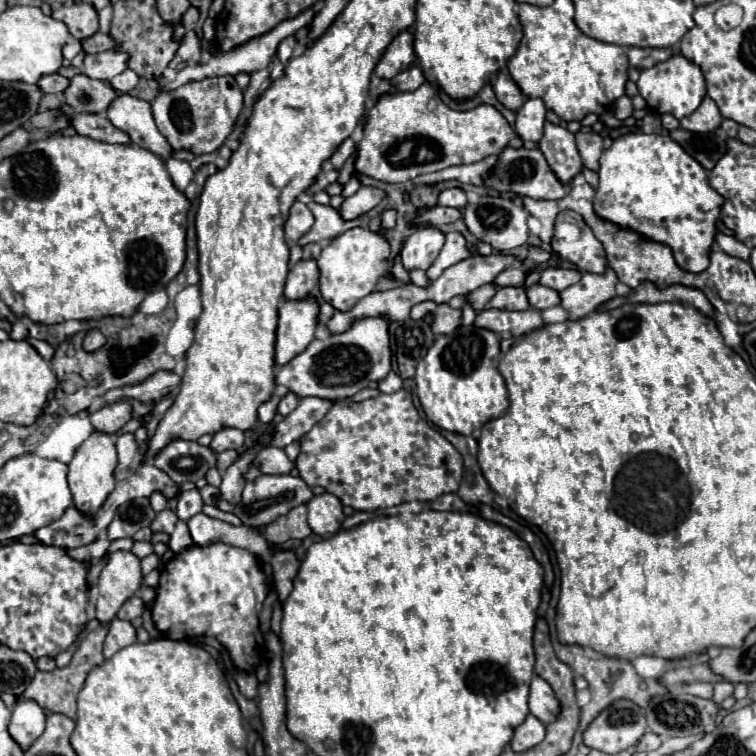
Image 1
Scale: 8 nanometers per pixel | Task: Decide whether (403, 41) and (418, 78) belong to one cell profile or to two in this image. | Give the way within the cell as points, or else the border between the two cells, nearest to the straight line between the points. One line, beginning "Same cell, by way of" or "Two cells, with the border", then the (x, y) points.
Two cells, with the border (391, 80), (394, 77), (396, 77), (398, 73), (402, 73), (402, 71), (410, 69), (410, 67), (413, 67), (413, 64), (416, 63)

